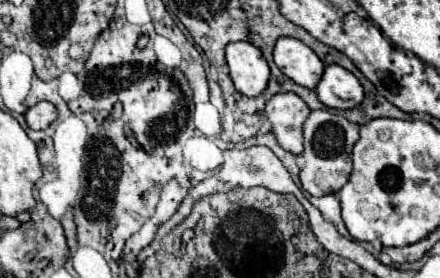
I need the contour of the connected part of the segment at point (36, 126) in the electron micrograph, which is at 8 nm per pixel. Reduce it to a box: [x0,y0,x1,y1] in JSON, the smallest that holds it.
[25,101,57,131]

